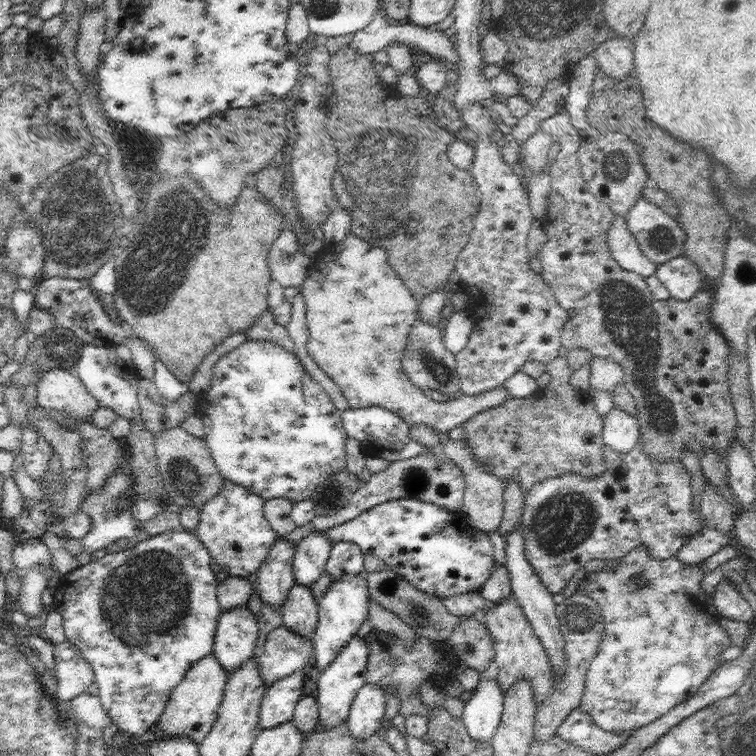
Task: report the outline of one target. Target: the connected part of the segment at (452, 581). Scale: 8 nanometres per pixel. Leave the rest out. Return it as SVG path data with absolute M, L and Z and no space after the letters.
M414 498L374 506L354 520L330 528L326 538L335 547L352 544L364 554L374 553L414 587L438 598L480 592L494 567L488 533L474 528L459 512Z

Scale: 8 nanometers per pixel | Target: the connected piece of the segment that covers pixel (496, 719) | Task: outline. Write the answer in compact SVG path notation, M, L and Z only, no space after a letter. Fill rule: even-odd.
M480 679L476 692L465 701L462 720L472 739L490 742L496 733L503 711L502 689L496 680Z

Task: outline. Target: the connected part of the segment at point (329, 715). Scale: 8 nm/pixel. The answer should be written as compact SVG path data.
M356 634L342 648L342 651L334 657L328 668L320 671L316 702L318 703L318 729L336 727L336 724L346 721L349 715L351 704L354 702L358 691L366 683L366 674L368 672L368 652L370 652L369 643Z

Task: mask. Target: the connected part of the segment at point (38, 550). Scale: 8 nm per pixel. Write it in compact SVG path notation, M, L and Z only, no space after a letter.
M42 537L30 538L30 540L23 543L18 542L14 546L12 558L13 566L18 568L19 571L25 571L27 568L36 565L46 565L46 567L52 567L56 571L48 545Z

